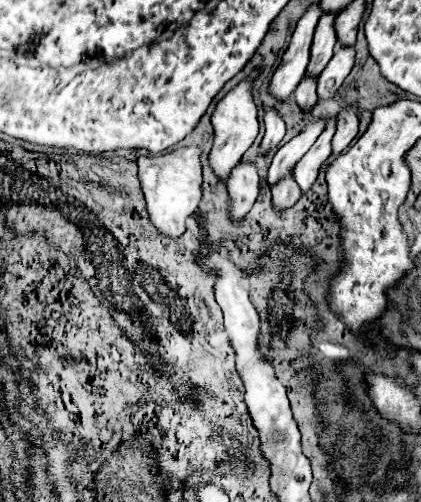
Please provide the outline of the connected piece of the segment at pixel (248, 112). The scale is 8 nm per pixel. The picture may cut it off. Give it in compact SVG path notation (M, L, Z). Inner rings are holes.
M258 69L252 71L252 75L242 81L238 87L234 87L218 105L212 115L212 125L214 125L214 145L208 155L208 165L212 167L212 173L226 183L230 171L240 163L242 155L250 149L254 139L258 137L260 125L258 125L258 115L256 115L256 105L252 99L252 79L258 75Z

